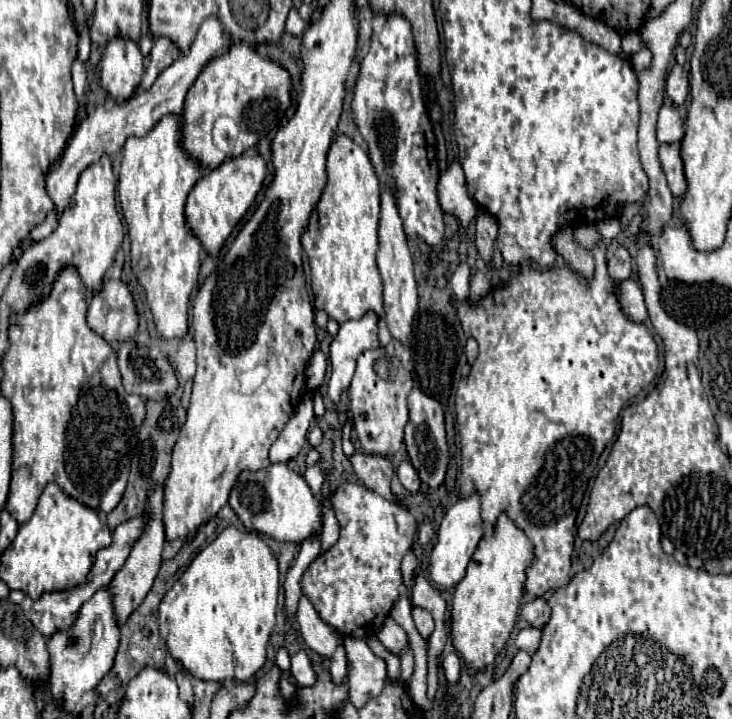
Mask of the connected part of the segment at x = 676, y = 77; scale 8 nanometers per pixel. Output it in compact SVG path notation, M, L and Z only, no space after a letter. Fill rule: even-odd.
M674 64L672 70L668 72L668 78L666 78L666 94L674 104L680 106L680 104L684 104L688 92L690 92L688 72L682 66Z

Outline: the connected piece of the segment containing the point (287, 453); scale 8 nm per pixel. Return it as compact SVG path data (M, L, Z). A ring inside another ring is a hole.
M310 391L299 405L294 409L288 426L284 428L284 434L280 434L280 438L274 442L272 450L270 450L270 462L288 462L292 458L298 456L298 452L302 450L302 446L306 444L306 435L310 428L310 422L314 418L313 408L314 392Z

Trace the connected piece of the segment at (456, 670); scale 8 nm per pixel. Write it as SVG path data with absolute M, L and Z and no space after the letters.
M446 654L442 660L442 668L444 668L444 676L448 680L448 684L456 684L460 680L460 658L458 654Z

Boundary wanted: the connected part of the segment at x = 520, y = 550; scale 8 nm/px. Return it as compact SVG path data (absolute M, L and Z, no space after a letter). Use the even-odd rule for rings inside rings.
M502 512L494 524L492 534L484 534L480 540L478 550L468 564L466 576L454 590L450 636L470 672L478 672L486 664L494 662L496 654L504 648L510 632L514 630L524 596L526 568L532 564L532 560L534 544L512 522L512 518Z

